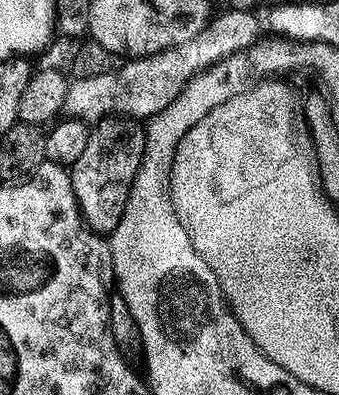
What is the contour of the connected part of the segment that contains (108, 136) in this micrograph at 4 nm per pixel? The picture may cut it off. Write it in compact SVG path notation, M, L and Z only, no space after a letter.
M108 117L91 127L89 141L81 157L70 164L69 174L83 222L92 231L110 233L117 229L117 221L121 221L121 213L125 213L125 201L129 201L129 189L133 189L133 177L137 177L144 153L145 127L142 122L130 117Z

